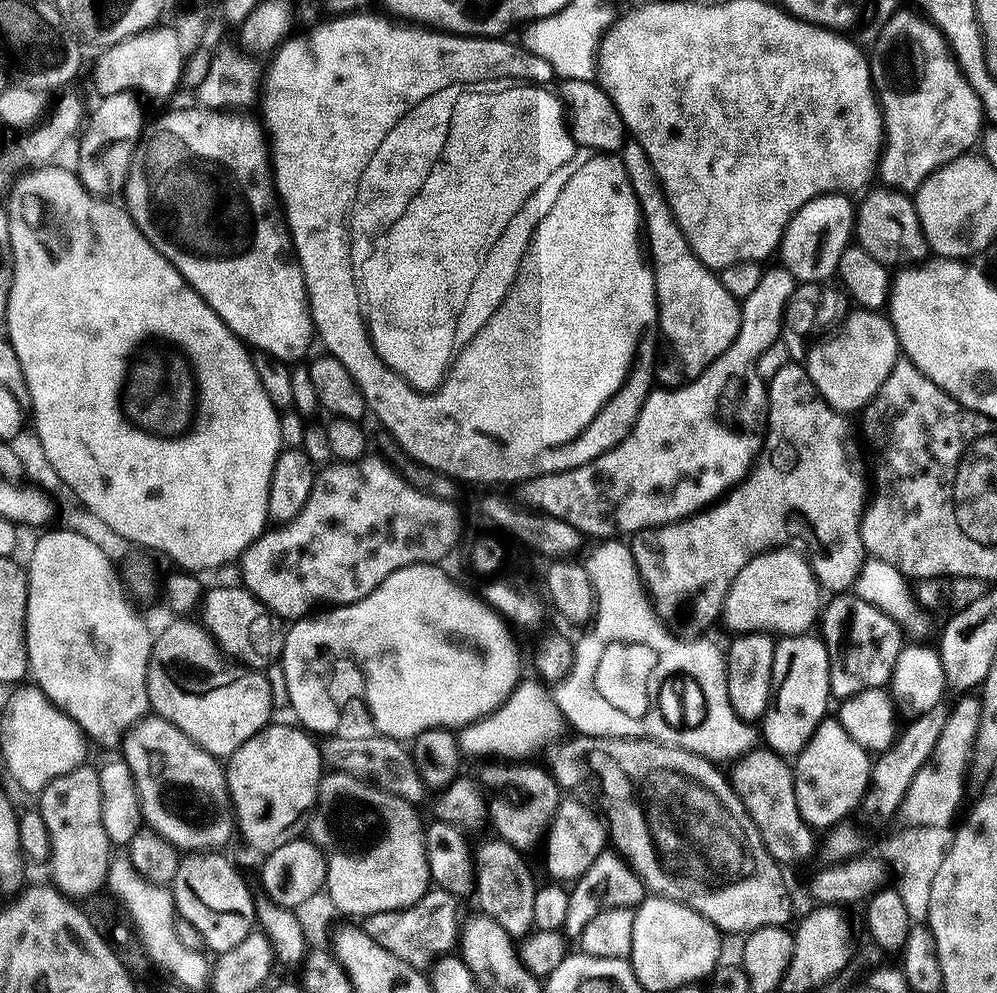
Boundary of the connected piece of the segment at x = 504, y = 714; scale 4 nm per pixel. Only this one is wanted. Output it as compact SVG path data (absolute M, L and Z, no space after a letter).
M521 679L504 703L497 706L490 715L473 720L471 724L459 729L460 750L465 757L528 758L532 756L531 752L545 749L561 735L559 732L566 728L564 715L560 713L553 693L539 679L533 679Z

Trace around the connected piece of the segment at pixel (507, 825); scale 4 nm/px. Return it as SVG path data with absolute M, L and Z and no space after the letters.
M532 763L528 768L516 768L516 772L500 772L500 780L492 780L488 788L493 793L500 792L493 800L490 800L486 808L487 819L492 819L492 824L496 827L495 835L521 850L532 848L536 843L537 847L545 839L546 829L552 823L554 814L560 805L558 795L556 796L558 785L552 773L548 771L547 767Z

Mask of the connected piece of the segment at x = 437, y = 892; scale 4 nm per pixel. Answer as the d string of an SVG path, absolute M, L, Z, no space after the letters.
M433 887L408 908L399 908L393 912L375 912L363 917L362 927L366 934L370 934L370 938L374 938L374 942L378 942L378 946L402 958L402 962L428 970L439 957L449 955L461 939L460 904L461 901L454 894Z

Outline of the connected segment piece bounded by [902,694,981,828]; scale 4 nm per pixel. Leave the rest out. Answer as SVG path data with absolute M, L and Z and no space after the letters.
M964 694L951 705L949 721L942 730L941 737L932 756L917 772L905 794L903 811L908 811L909 825L949 827L964 800L964 779L970 776L973 763L975 738L978 734L981 701L975 695Z

